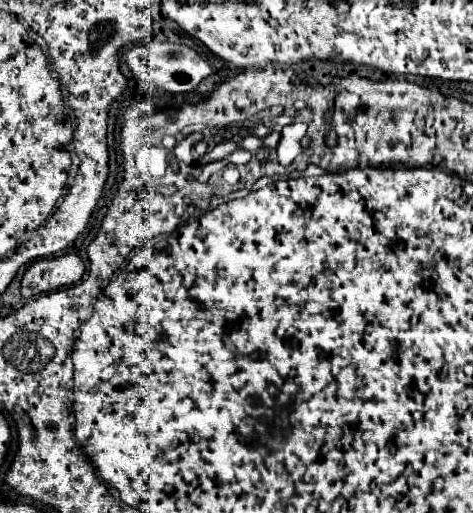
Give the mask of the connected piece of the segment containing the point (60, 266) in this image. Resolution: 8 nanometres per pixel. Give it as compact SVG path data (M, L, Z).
M60 255L32 263L22 277L22 297L36 297L60 287L74 285L84 275L84 263L78 255Z

